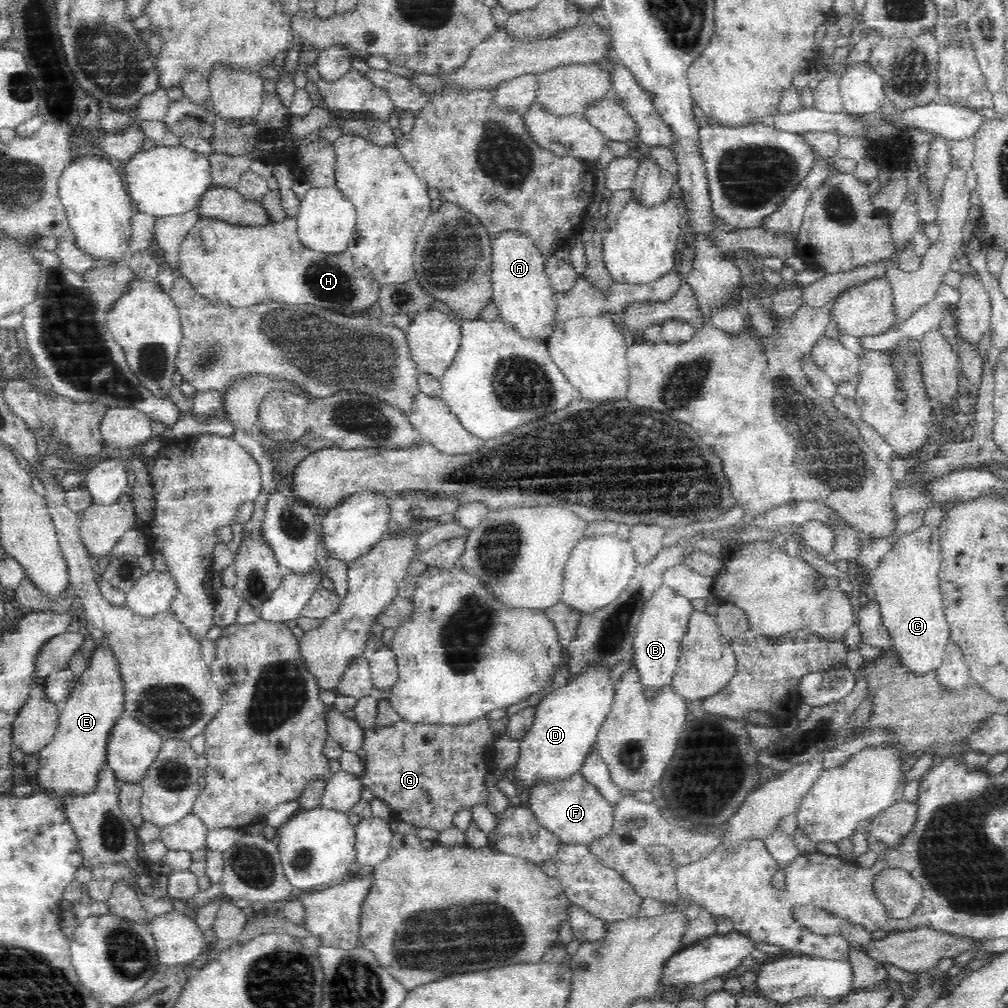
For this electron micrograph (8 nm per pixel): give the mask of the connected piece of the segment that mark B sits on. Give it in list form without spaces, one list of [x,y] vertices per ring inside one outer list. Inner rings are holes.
[[[664,585],[658,588],[641,610],[632,639],[630,659],[631,668],[637,674],[637,684],[641,686],[641,696],[648,703],[656,701],[664,692],[664,688],[672,684],[679,659],[681,638],[684,636],[689,614],[693,610],[690,600],[674,596]]]

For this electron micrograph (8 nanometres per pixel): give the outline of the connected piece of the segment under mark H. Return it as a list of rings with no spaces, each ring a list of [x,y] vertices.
[[[200,215],[177,249],[178,272],[192,281],[195,292],[232,305],[244,306],[264,301],[316,305],[344,318],[362,318],[369,317],[370,308],[380,300],[383,284],[376,279],[370,265],[358,265],[348,248],[319,251],[306,246],[299,237],[296,217],[287,217],[282,222],[271,222],[264,226],[240,226],[213,218],[212,215]]]

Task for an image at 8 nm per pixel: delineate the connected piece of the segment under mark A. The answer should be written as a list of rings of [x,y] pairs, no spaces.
[[[504,228],[493,236],[489,254],[492,299],[499,309],[500,317],[506,323],[514,325],[521,335],[546,342],[554,328],[554,324],[551,324],[552,289],[545,273],[546,257],[538,249],[536,241],[520,228]]]

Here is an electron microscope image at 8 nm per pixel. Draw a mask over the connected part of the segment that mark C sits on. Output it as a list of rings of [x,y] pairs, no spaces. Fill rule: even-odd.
[[[922,520],[920,526],[904,532],[892,543],[871,578],[874,600],[879,604],[883,625],[892,635],[892,644],[896,645],[904,665],[918,673],[939,668],[949,637],[938,582],[941,552],[939,525]]]

